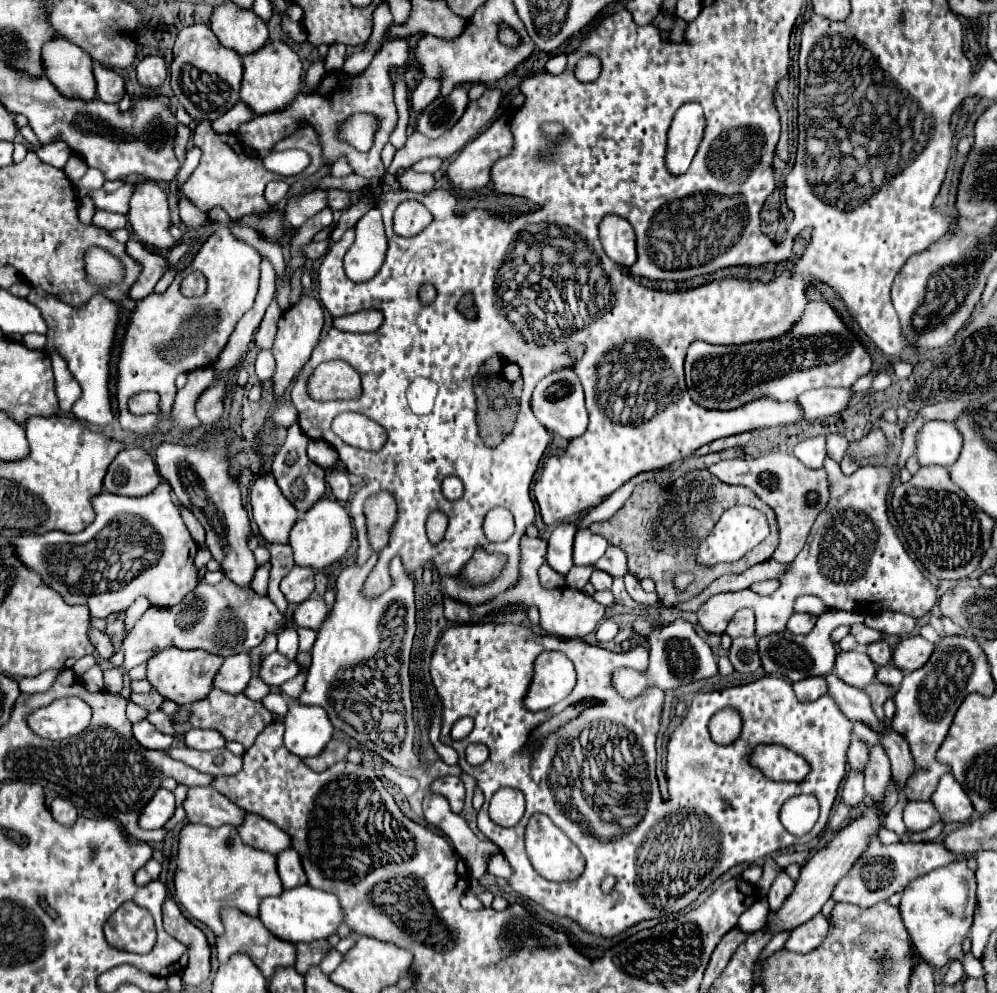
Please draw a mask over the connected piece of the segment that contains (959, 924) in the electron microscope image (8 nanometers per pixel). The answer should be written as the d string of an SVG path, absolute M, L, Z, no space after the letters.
M954 861L952 865L934 869L908 883L902 893L900 913L904 927L920 957L934 969L946 967L952 959L962 957L962 943L970 933L976 909L976 875L966 861Z

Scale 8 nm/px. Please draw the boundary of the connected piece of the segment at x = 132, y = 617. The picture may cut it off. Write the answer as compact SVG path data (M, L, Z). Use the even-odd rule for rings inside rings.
M140 597L132 607L126 609L126 615L124 615L124 635L128 633L128 629L132 629L134 621L138 621L146 613L148 607L150 607L150 603L144 597Z

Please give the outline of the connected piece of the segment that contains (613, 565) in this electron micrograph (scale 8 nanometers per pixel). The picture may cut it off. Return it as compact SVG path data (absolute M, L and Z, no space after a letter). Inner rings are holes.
M608 547L604 557L600 557L600 561L596 561L596 569L602 569L606 573L610 573L612 577L622 577L628 573L626 569L626 553L618 547Z

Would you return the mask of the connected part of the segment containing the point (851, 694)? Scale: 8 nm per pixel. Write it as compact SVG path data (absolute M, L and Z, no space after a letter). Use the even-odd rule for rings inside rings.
M828 673L826 681L828 681L828 693L834 697L838 707L842 709L842 713L850 721L864 721L872 729L882 731L884 723L876 719L876 715L870 707L870 699L862 689L856 689L852 685L844 685L844 681L840 681L836 677L836 673Z

